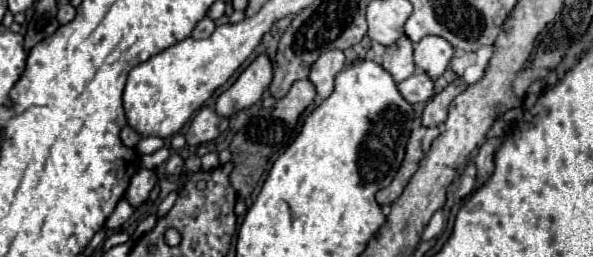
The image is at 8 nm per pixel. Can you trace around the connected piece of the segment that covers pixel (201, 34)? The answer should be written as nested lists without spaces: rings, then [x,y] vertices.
[[[206,16],[206,18],[202,18],[198,24],[196,24],[196,28],[192,30],[192,38],[206,38],[206,36],[210,36],[212,32],[214,32],[214,22]]]

